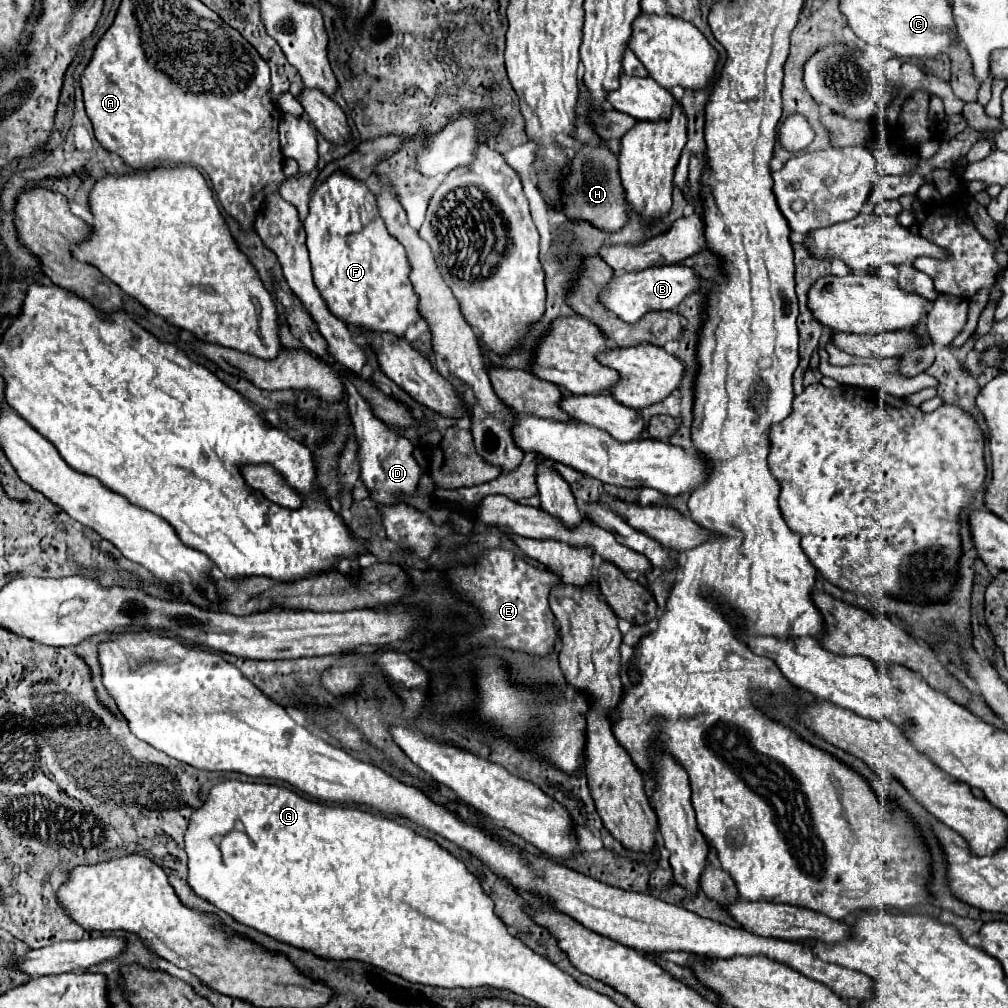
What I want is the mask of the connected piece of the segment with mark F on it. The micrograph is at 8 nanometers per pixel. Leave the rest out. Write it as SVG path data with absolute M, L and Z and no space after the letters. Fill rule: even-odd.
M334 172L328 180L324 180L310 198L310 214L304 222L304 230L314 284L324 298L328 310L346 326L378 334L388 332L400 338L410 326L414 326L422 318L418 310L418 294L414 292L414 286L410 282L412 268L408 266L404 246L400 246L400 242L390 236L384 220L378 214L374 194L366 186L362 186L360 180L354 180L344 172Z

